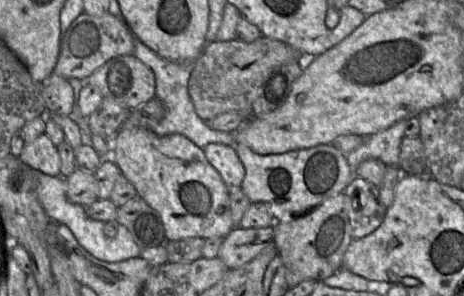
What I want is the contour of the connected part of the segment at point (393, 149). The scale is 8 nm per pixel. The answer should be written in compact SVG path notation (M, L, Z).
M402 119L385 130L366 137L365 142L346 154L353 171L361 162L369 158L383 161L387 166L399 167L400 146L408 119Z

